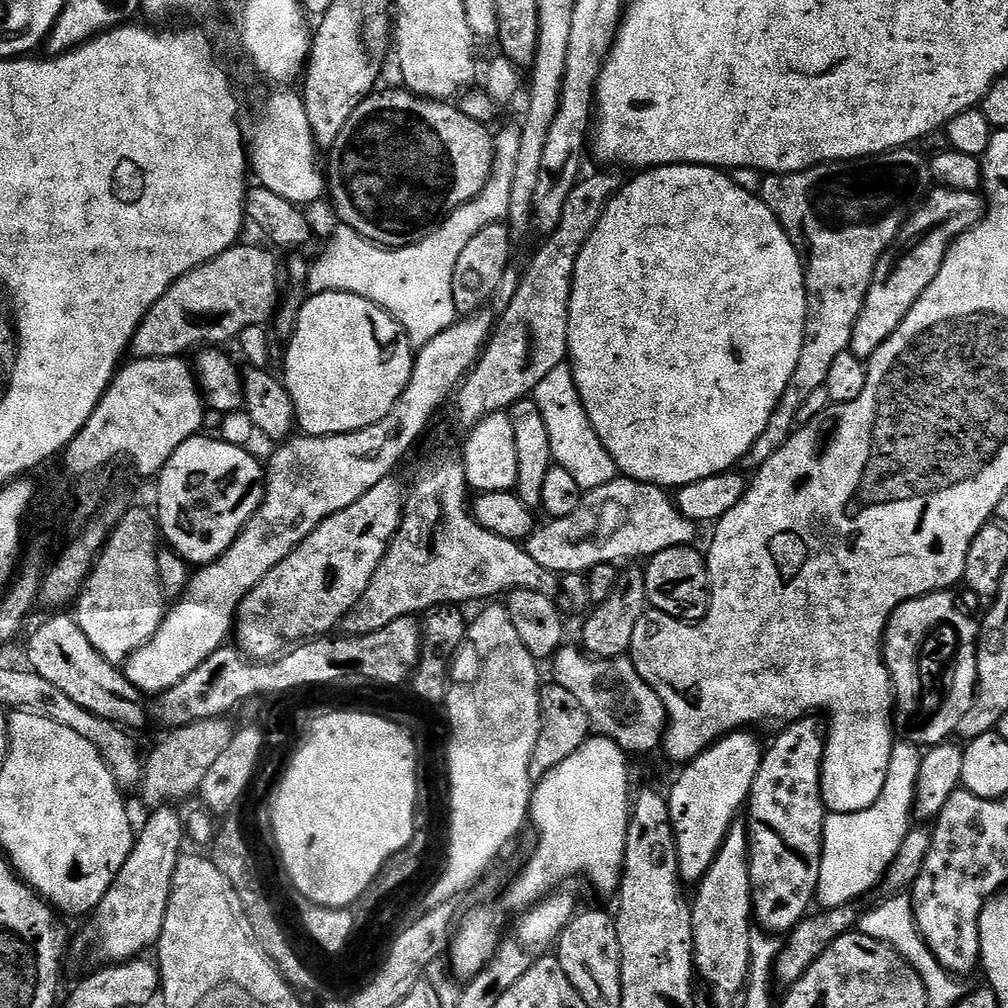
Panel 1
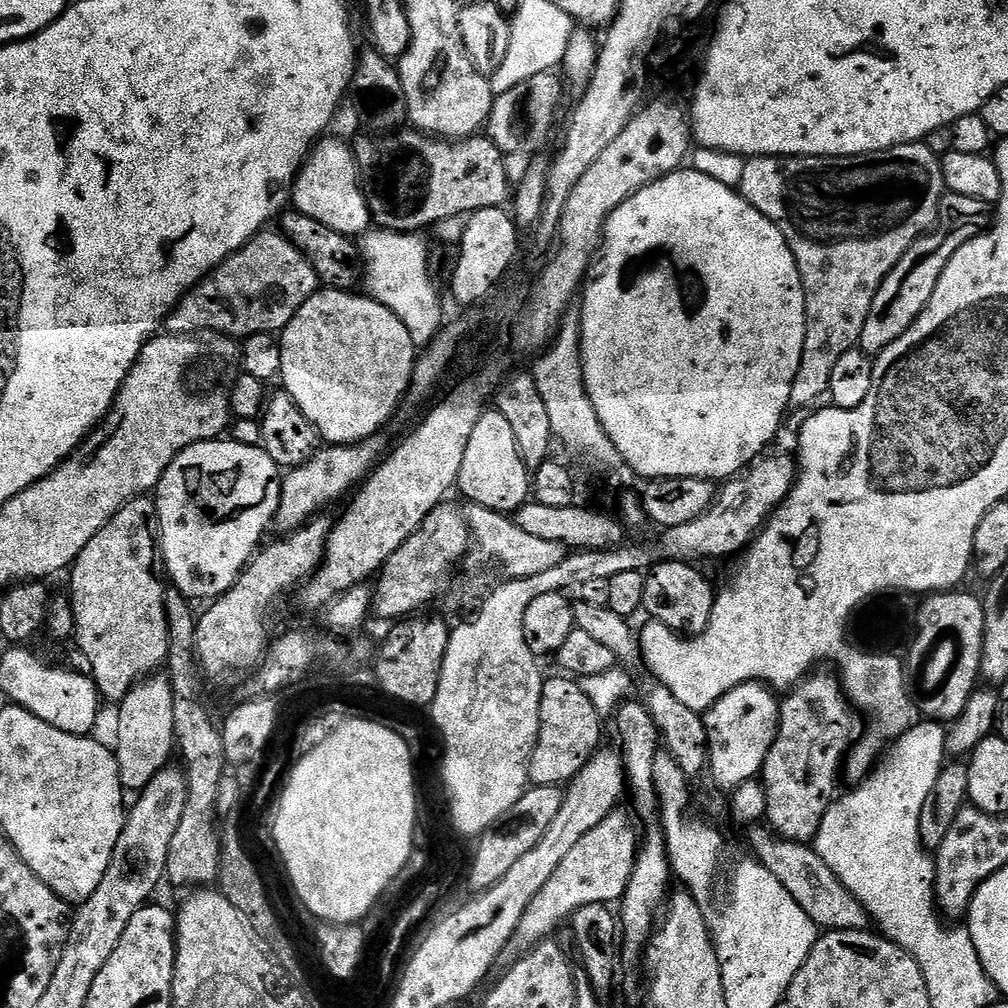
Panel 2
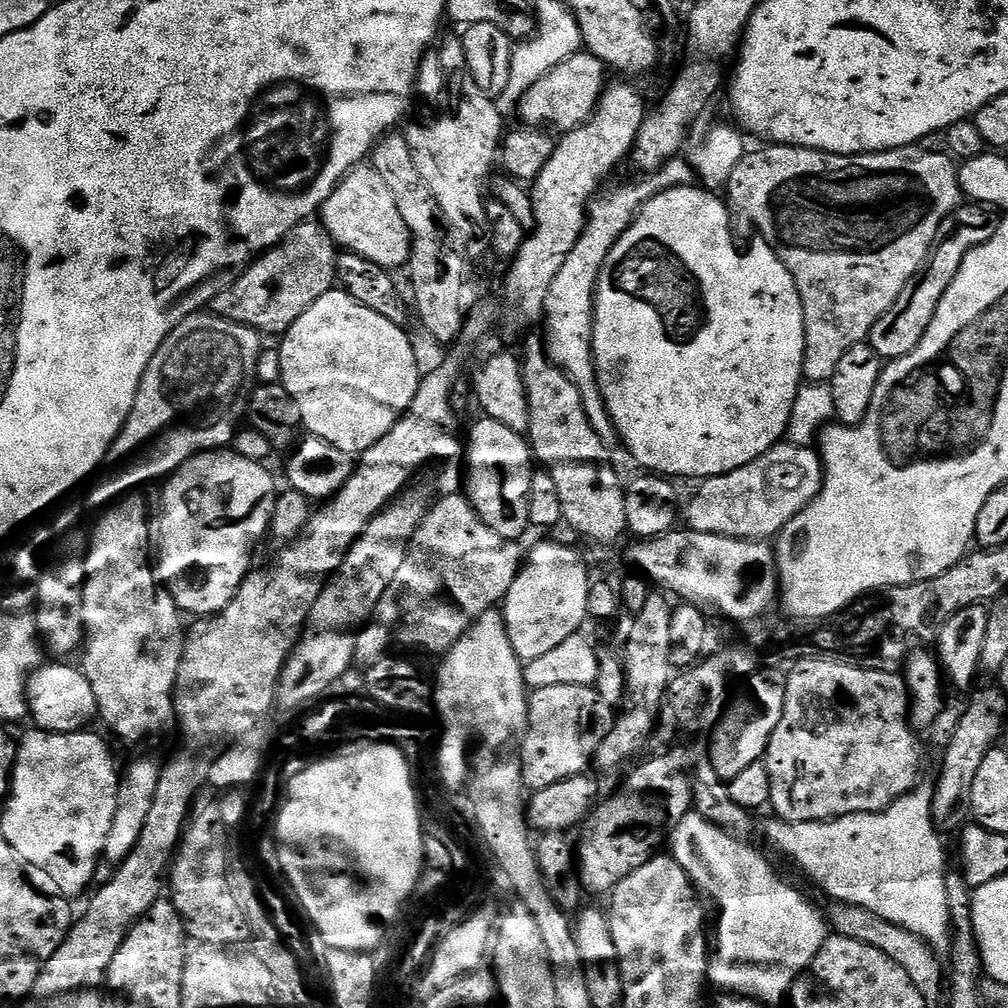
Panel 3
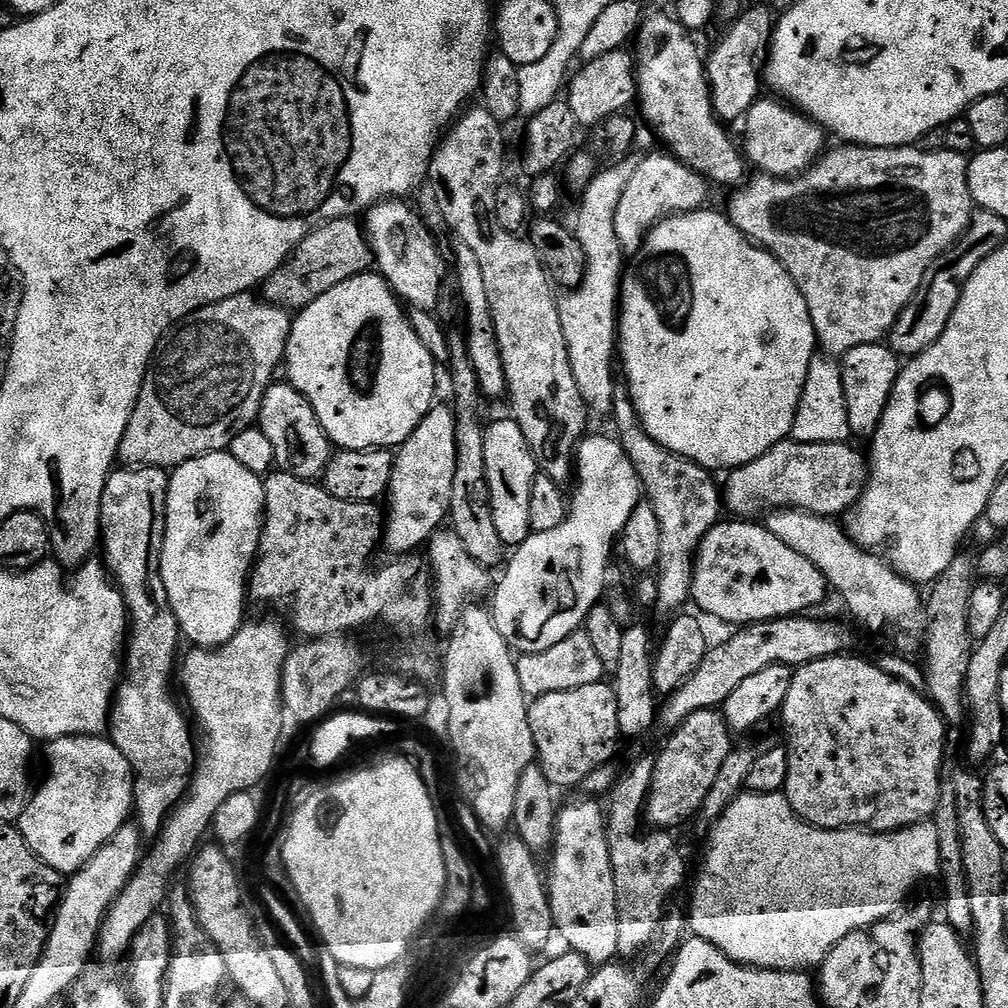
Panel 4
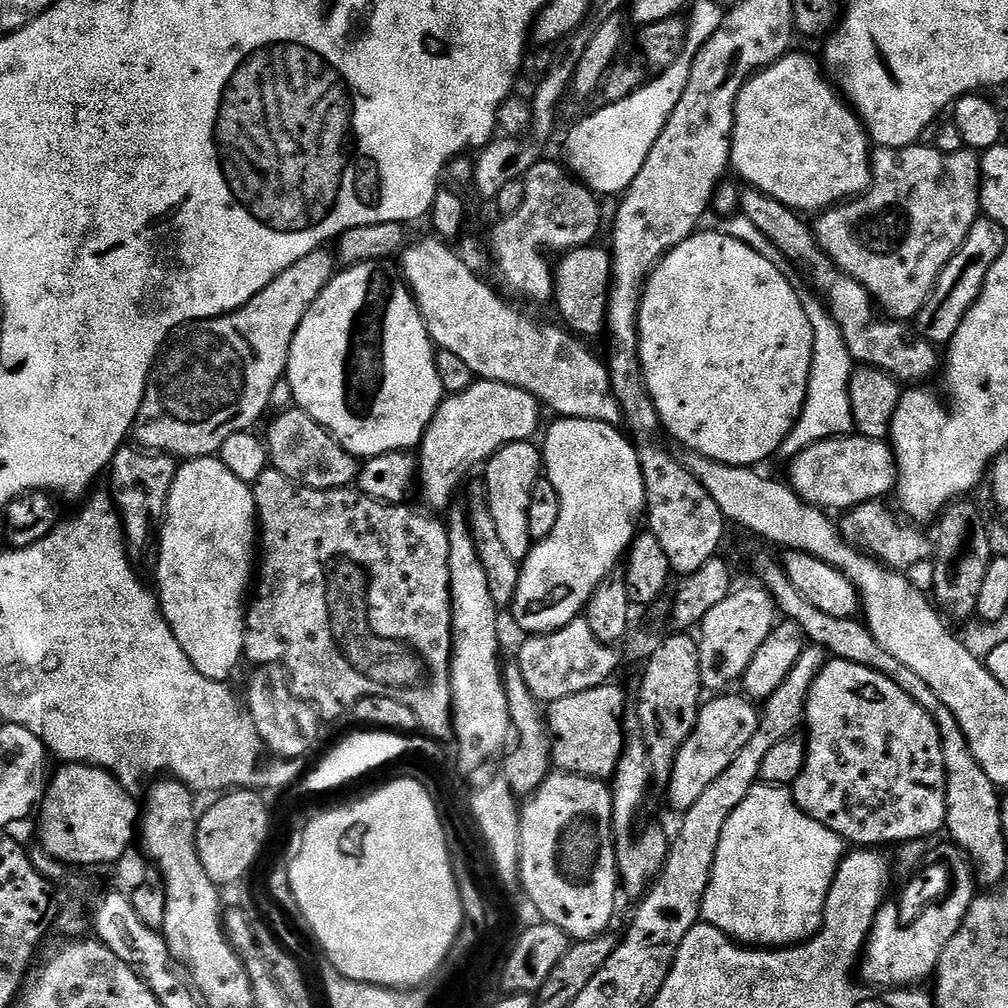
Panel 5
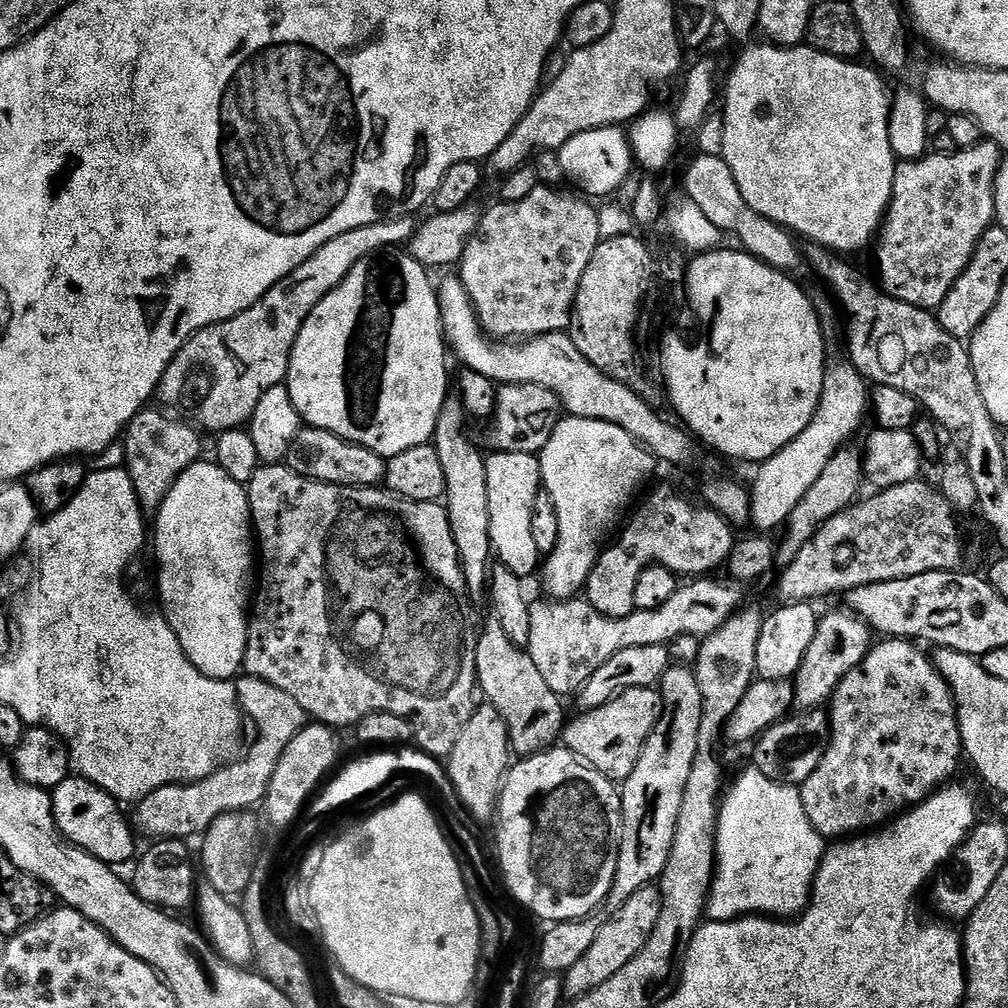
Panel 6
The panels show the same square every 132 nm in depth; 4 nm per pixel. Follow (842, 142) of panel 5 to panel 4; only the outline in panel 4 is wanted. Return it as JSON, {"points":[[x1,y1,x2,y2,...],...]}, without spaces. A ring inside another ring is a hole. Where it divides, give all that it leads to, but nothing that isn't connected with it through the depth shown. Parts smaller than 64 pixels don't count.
{"points":[[761,98,756,101,756,105,749,110,747,116,743,117,744,124,744,144,742,140,742,151,746,157,747,163,752,164,761,173,777,178,787,178,790,176,799,176,802,172,807,172,817,160,820,159,825,151,824,139,826,133,816,121,810,119,796,111,795,107,789,106,783,99,772,98,776,100,767,100]]}

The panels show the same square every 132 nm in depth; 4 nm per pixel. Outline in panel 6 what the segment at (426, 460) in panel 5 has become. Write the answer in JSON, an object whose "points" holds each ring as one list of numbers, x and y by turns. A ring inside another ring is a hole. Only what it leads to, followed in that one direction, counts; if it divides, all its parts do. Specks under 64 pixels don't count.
{"points":[[506,384,496,393,496,408,490,417,488,444,492,452,513,452,514,454,538,454,550,442,557,424,562,419,560,399,550,390,533,384]]}

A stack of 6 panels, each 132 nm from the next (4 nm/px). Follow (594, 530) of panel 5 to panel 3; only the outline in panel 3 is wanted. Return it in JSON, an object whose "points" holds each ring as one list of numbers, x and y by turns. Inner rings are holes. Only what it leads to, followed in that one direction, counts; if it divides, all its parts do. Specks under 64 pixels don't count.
{"points":[[549,542,529,551,524,567,514,578,514,586,510,586,508,597,502,601,506,630,521,662,554,650,554,646,577,635,584,620,589,619,586,598,590,594,590,577,576,550,566,544]]}

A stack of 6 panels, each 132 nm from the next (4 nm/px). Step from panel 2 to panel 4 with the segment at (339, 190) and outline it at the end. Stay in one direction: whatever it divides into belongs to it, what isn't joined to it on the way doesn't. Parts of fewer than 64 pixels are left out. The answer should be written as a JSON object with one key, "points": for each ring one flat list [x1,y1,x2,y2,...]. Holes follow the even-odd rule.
{"points":[[389,198,366,213,366,235,379,275,387,280,401,301,414,308,435,309,444,288,444,260,434,237,416,212,407,208,400,198]]}

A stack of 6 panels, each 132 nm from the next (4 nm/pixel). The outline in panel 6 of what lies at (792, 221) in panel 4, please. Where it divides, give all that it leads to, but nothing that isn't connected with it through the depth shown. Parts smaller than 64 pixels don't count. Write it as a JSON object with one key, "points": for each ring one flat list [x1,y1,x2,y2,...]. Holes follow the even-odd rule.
{"points":[[984,138,980,143,954,152,932,152,918,160,897,163,892,186,892,201,888,213,874,240,876,268,880,271,878,283,889,296,898,298,910,306,929,310,939,309,940,303,950,294,954,282,966,270,982,234,993,227,996,219,996,172,1000,169,1002,150,991,140]]}

